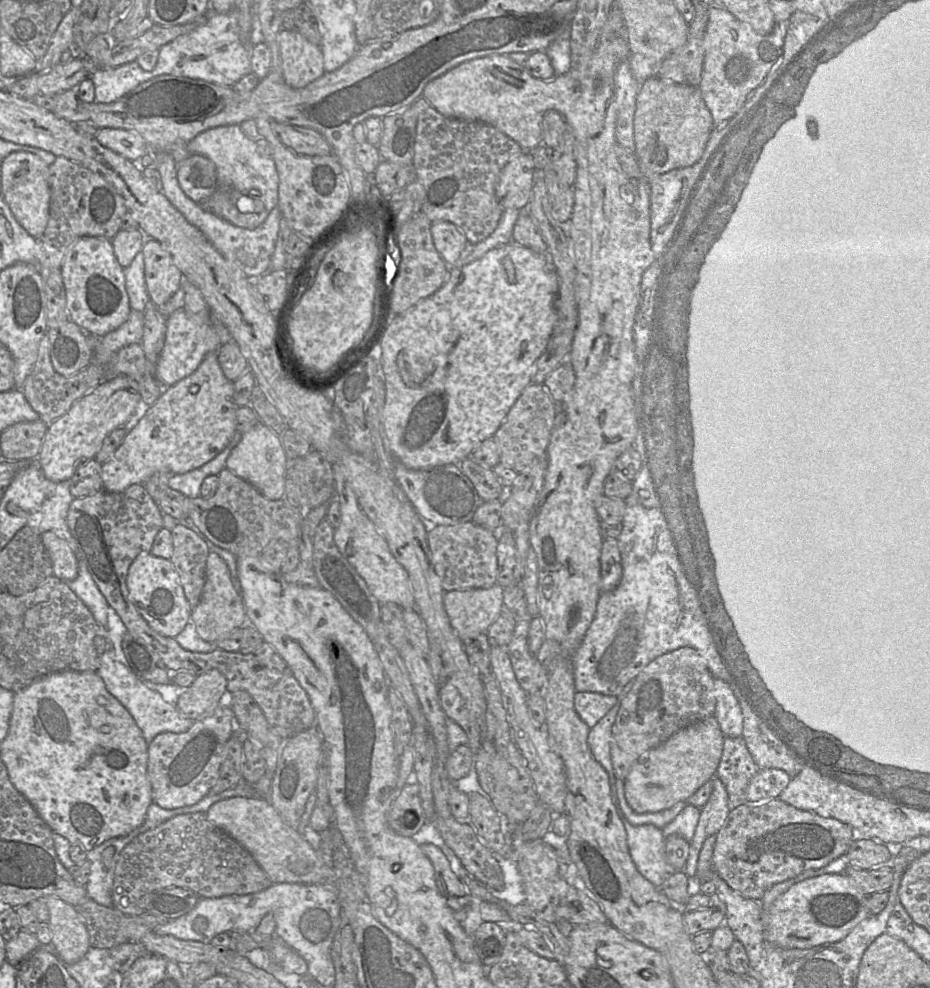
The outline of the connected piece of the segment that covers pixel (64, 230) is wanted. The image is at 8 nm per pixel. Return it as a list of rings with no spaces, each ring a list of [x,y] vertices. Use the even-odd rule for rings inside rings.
[[[57,156],[48,167],[48,185],[49,218],[44,231],[35,238],[35,256],[41,268],[61,268],[67,251],[81,237],[112,239],[121,229],[127,207],[123,197],[101,174]]]

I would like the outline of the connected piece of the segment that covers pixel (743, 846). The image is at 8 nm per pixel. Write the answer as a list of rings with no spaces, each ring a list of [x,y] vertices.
[[[778,798],[746,803],[730,810],[716,834],[713,869],[715,874],[740,895],[760,901],[773,885],[794,878],[806,870],[822,868],[846,854],[852,842],[852,827],[835,818],[797,809]]]

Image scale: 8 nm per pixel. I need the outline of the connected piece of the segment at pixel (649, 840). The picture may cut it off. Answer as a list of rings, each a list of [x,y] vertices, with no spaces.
[[[615,810],[625,828],[629,853],[637,870],[660,889],[663,871],[669,862],[662,830],[651,824],[631,825],[622,810]]]

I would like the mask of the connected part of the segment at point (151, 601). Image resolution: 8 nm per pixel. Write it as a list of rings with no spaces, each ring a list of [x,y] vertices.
[[[141,552],[128,568],[128,595],[147,624],[163,636],[175,637],[190,620],[190,606],[179,582],[179,576],[169,559]]]

